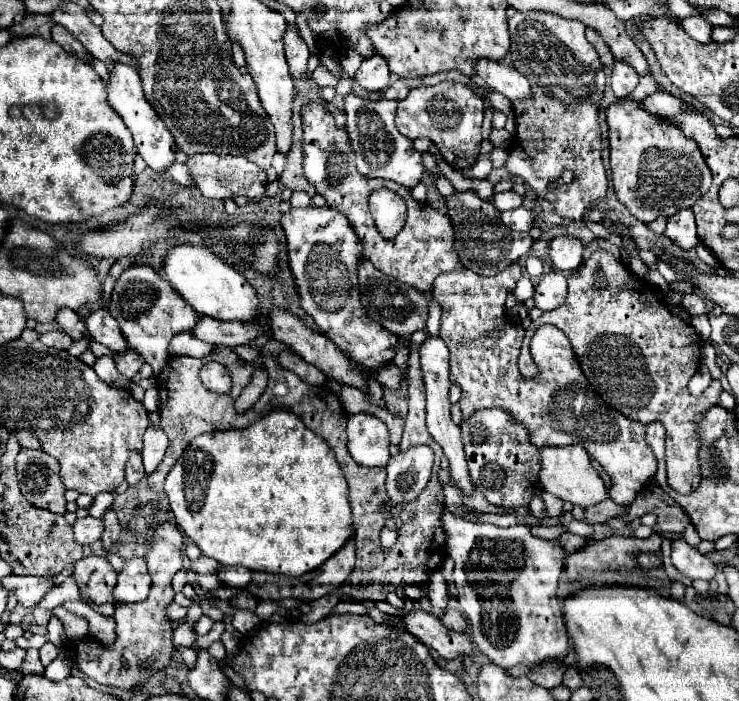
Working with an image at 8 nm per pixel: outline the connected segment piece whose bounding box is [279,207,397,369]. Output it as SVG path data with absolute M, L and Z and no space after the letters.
M331 207L291 209L281 215L281 227L287 237L287 263L295 279L303 311L313 317L319 331L323 331L339 349L343 349L355 363L367 369L389 365L395 357L397 337L385 327L379 327L367 317L359 303L359 285L355 283L355 263L365 259L353 227L343 213Z

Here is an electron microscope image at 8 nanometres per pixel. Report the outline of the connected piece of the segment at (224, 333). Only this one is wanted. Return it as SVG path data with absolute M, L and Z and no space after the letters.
M203 315L201 321L197 323L197 327L193 329L193 335L197 339L213 343L213 345L237 347L237 345L245 345L245 343L257 339L261 335L261 327L257 323L239 323L239 321L223 323L223 321Z

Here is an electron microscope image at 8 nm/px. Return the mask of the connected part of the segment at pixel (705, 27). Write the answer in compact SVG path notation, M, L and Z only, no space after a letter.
M691 15L685 21L681 21L683 29L687 31L687 35L691 35L693 39L701 41L701 43L709 43L711 41L711 23L707 23L703 17L699 15Z

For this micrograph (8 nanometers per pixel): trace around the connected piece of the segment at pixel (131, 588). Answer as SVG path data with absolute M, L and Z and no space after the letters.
M133 557L125 561L119 573L119 581L113 589L117 603L139 603L147 599L151 587L151 575L143 557Z

